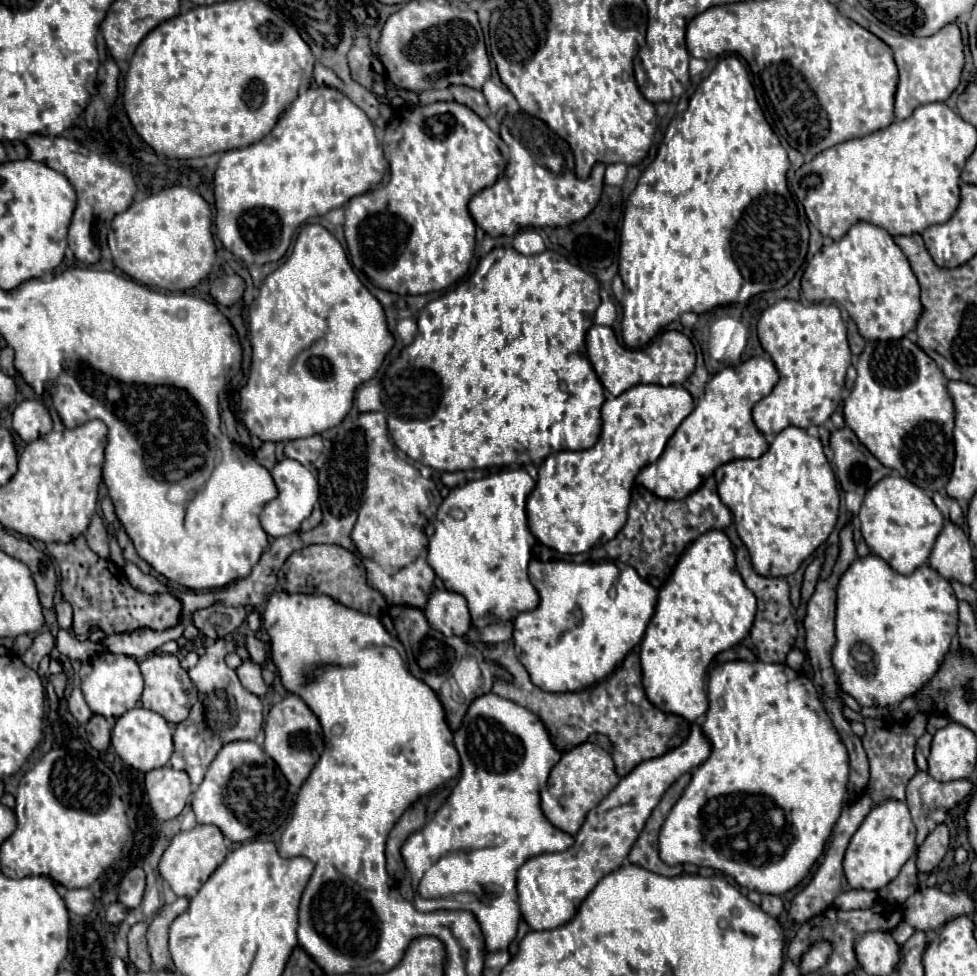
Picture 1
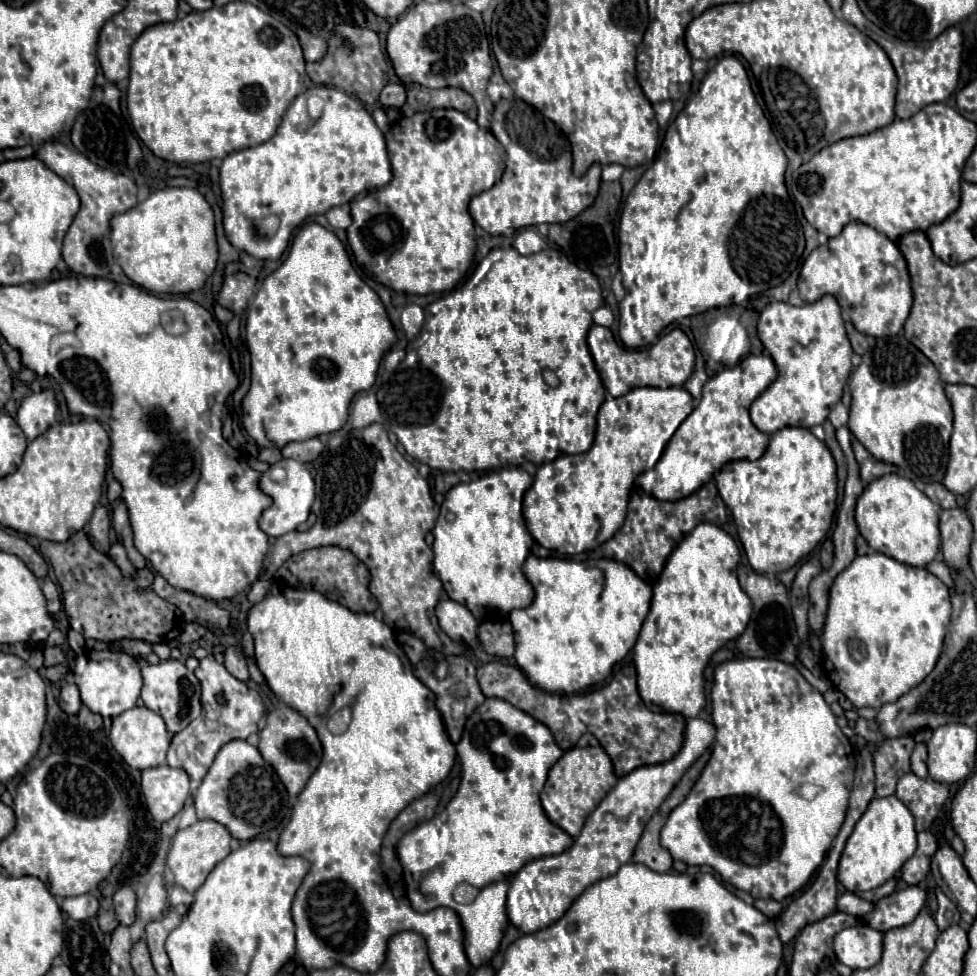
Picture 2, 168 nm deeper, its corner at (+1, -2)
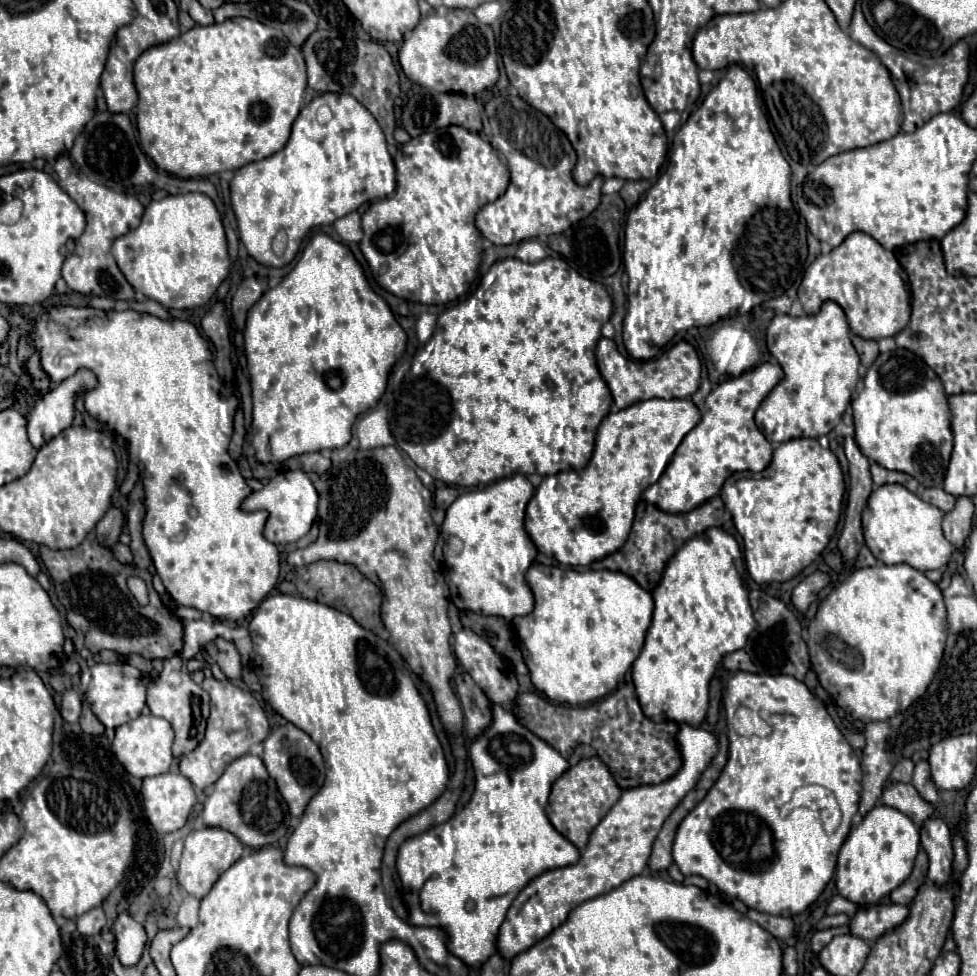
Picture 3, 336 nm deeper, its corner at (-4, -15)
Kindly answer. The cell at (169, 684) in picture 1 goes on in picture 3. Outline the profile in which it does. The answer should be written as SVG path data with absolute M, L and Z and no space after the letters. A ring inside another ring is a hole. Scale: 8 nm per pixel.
M173 670L173 672L163 672L159 678L155 678L147 686L147 706L153 716L165 718L173 726L175 730L173 756L183 756L191 752L203 740L205 720L209 716L209 694L191 680L189 672Z

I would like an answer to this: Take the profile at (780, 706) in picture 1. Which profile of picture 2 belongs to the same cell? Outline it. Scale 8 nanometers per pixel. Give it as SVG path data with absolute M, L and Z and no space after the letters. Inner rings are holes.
M732 659L732 661L720 663L714 671L712 721L716 727L716 745L712 749L712 757L710 757L708 765L704 767L700 779L688 793L688 797L668 815L666 825L662 827L660 843L670 851L670 855L674 859L684 861L686 865L710 865L714 871L718 871L722 875L724 881L728 881L736 889L748 891L754 899L782 901L784 897L796 893L810 881L814 871L822 865L822 861L832 845L834 835L840 831L840 825L842 825L842 821L846 817L846 809L848 809L848 797L852 791L852 779L854 779L854 767L856 767L854 749L852 749L848 737L836 725L836 717L834 717L832 709L826 705L824 697L802 677L802 673L794 665L778 661L778 659ZM804 781L820 785L820 787L824 787L824 791L820 791L812 801L798 797L792 789Z

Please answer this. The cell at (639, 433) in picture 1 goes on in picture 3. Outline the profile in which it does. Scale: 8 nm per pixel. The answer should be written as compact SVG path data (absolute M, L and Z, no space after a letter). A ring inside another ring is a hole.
M689 398L645 400L603 418L595 452L583 470L543 478L527 504L525 530L537 550L565 566L587 566L625 544L641 492L655 484L685 434L701 420Z

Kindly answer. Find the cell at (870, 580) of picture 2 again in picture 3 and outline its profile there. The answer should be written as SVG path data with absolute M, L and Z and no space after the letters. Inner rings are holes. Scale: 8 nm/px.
M907 564L855 570L819 604L817 616L807 628L807 648L821 686L845 712L861 722L889 720L923 696L941 664L945 640L947 612L943 594L923 572Z

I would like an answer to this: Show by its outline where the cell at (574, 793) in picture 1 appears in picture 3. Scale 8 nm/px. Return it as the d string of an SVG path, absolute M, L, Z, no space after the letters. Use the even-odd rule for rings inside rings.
M593 756L593 758L581 760L579 764L571 766L553 784L553 790L551 790L551 796L549 796L549 810L563 824L563 830L559 830L559 832L567 840L571 840L579 850L583 850L591 830L601 822L601 818L619 800L619 796L621 796L621 790L619 790L617 782L613 780L611 772L605 768L601 758Z

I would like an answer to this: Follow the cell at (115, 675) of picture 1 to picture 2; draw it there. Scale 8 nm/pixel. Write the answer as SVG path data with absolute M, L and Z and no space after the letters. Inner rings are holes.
M118 649L88 650L76 657L76 665L72 671L75 684L80 689L82 703L92 711L106 719L120 715L126 709L136 705L140 697L142 677L140 663Z

